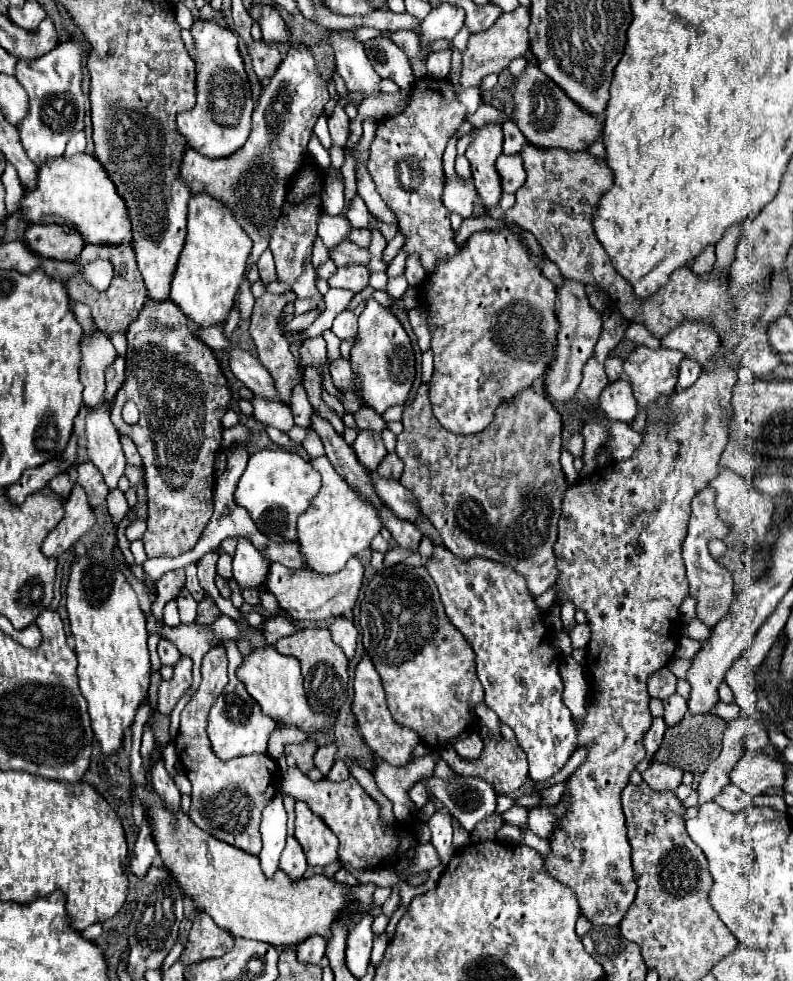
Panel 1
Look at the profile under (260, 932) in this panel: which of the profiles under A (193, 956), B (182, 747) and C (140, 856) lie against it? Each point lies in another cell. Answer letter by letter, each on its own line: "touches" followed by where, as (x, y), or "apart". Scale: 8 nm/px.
A: touches (215, 923)
B: touches (218, 838)
C: touches (152, 835)

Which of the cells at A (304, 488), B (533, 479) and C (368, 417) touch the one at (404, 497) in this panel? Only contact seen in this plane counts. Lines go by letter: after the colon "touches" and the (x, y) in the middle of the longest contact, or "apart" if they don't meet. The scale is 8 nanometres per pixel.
A: apart
B: touches (412, 495)
C: apart

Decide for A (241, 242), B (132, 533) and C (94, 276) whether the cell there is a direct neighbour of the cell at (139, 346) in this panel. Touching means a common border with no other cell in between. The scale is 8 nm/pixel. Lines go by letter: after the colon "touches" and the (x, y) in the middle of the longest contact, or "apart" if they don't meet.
A: touches (181, 310)
B: touches (145, 529)
C: apart

